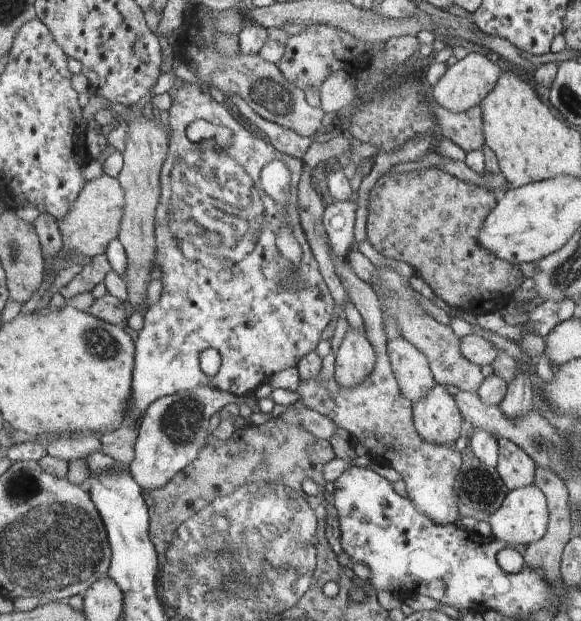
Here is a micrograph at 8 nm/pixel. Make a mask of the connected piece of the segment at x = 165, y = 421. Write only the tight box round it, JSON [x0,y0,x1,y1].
[128,385,239,491]

